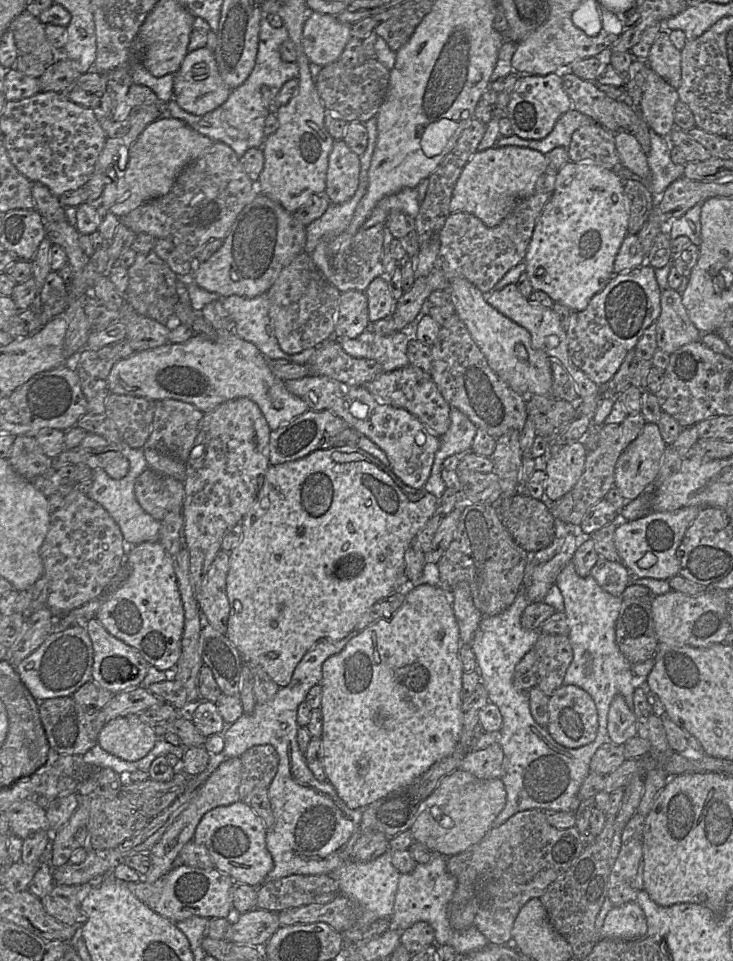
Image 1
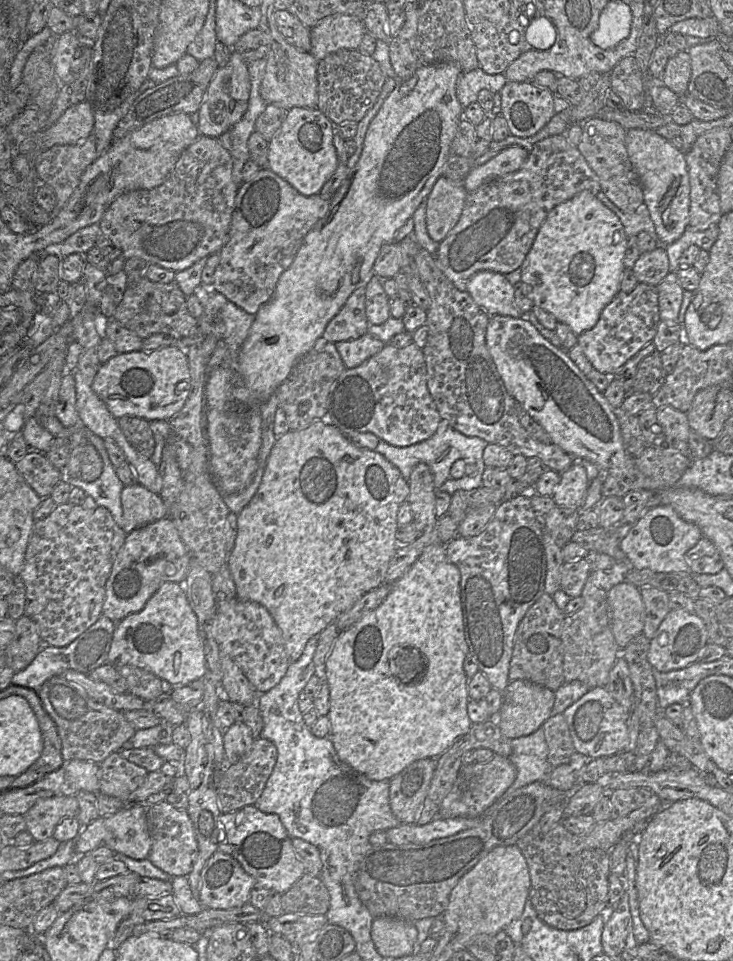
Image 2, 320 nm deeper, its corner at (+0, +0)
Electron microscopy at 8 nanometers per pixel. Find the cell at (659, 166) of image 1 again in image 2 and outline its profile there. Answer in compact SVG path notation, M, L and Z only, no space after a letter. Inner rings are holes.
M600 190L596 196L606 207L612 210L619 217L627 237L637 236L640 232L647 232L655 240L658 240L655 225L651 220L650 212L644 202L637 208L634 213L627 214L616 207L607 198L603 191Z

